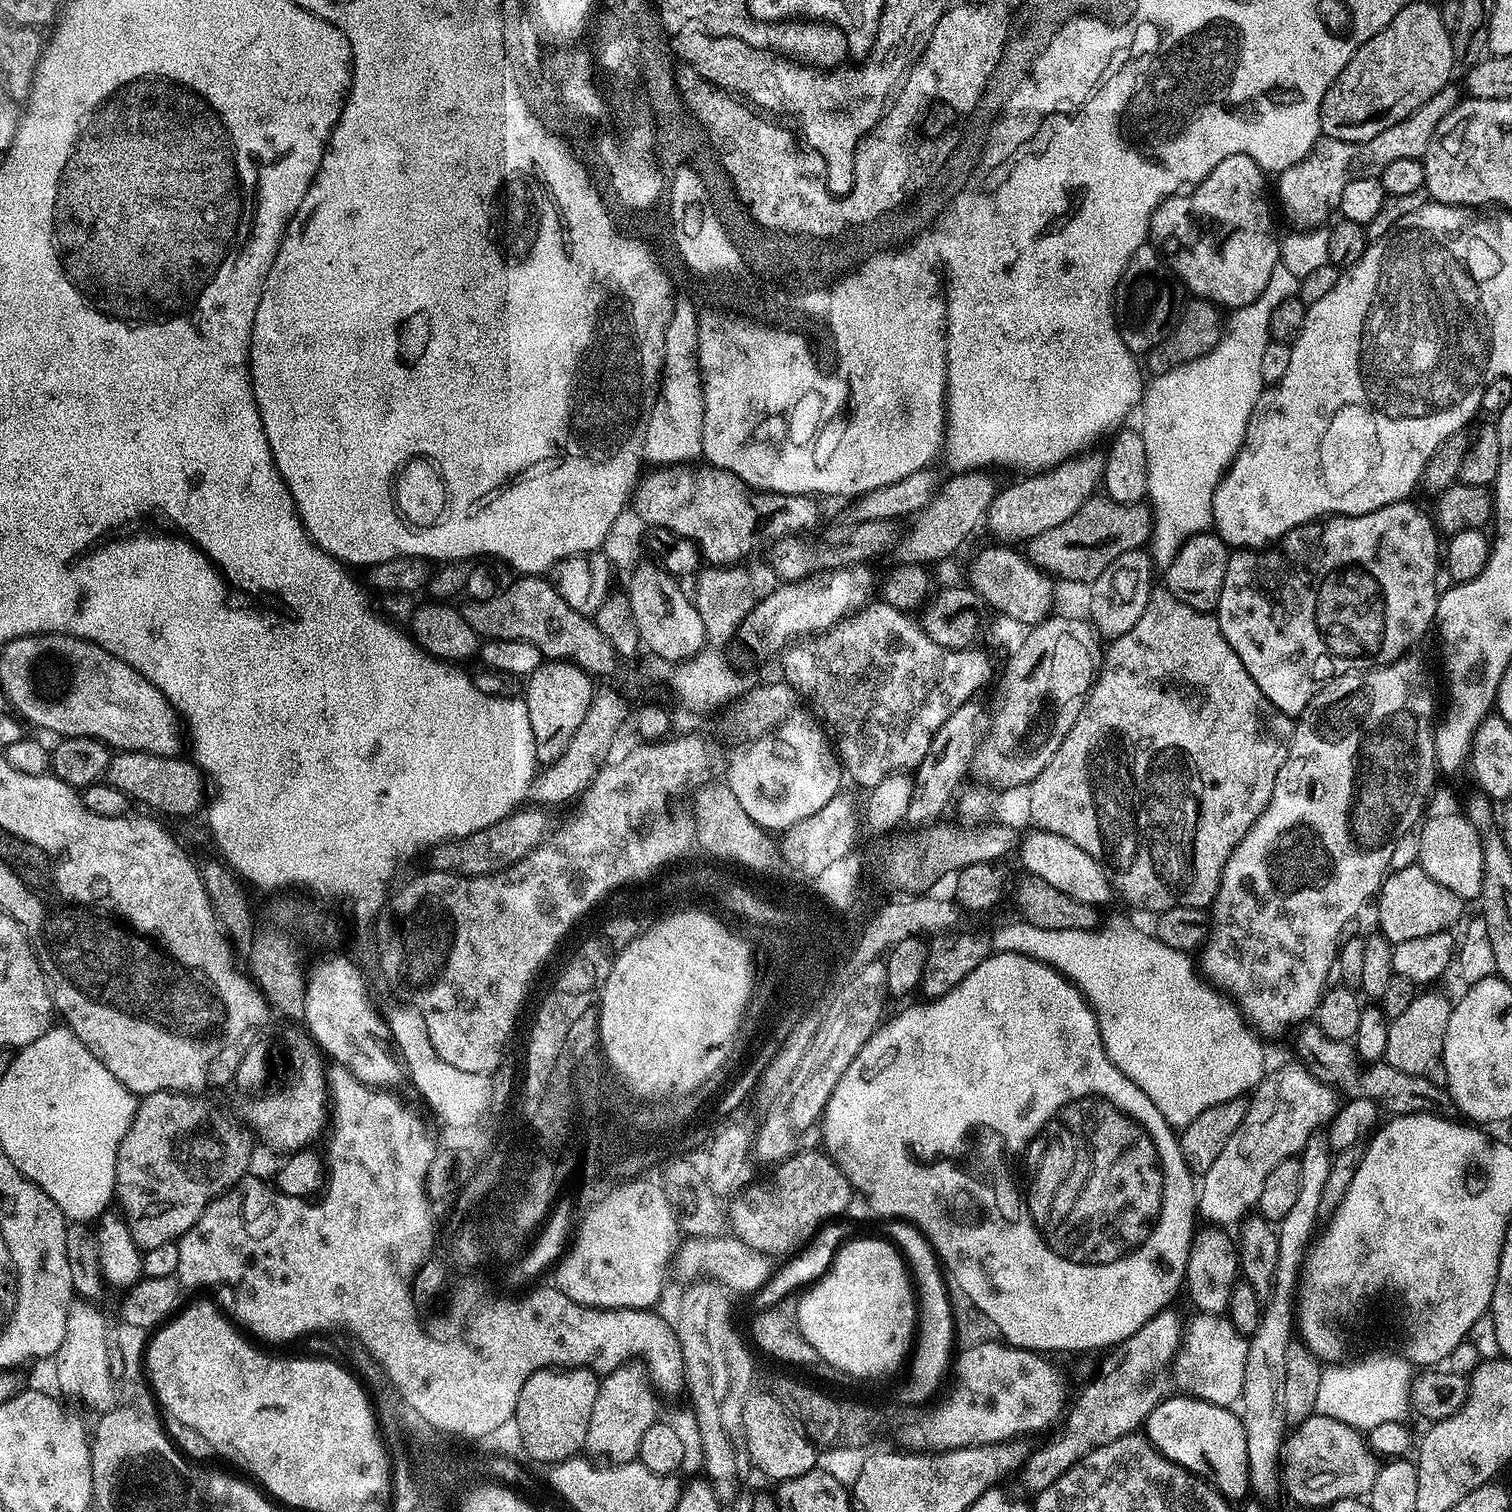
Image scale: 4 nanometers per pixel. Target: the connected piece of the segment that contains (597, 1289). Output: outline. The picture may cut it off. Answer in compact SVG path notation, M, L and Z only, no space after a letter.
M647 1178L632 1180L628 1185L616 1188L609 1193L606 1202L592 1212L590 1218L579 1223L578 1231L586 1242L586 1254L572 1258L570 1266L562 1272L554 1272L554 1286L574 1302L586 1308L646 1308L655 1309L660 1295L664 1292L664 1283L668 1280L668 1267L672 1259L677 1259L682 1247L680 1216L674 1207L671 1195L662 1185Z

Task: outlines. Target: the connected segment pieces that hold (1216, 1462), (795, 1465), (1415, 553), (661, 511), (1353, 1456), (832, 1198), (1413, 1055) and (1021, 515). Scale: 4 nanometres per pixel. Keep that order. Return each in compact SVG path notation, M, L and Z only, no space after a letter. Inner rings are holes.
M1191 1394L1176 1395L1180 1396L1169 1395L1161 1400L1148 1415L1146 1435L1149 1443L1167 1460L1174 1461L1201 1480L1207 1480L1225 1500L1243 1501L1250 1489L1243 1419L1237 1413L1235 1416L1231 1407L1197 1400Z
M768 1390L758 1392L749 1395L742 1410L747 1459L752 1459L773 1482L798 1478L798 1474L806 1474L811 1468L817 1467L816 1444L801 1431L776 1395Z
M1399 500L1390 506L1382 506L1382 510L1374 510L1370 514L1362 514L1361 516L1329 516L1321 519L1319 522L1303 524L1302 526L1295 528L1294 530L1286 533L1275 546L1269 546L1263 550L1236 550L1229 555L1228 565L1226 566L1226 578L1222 582L1220 597L1218 598L1218 602L1216 603L1214 609L1216 621L1220 624L1222 634L1226 638L1226 642L1234 650L1234 654L1238 654L1238 658L1242 658L1242 666L1246 666L1246 670L1250 674L1250 678L1254 678L1254 682L1258 682L1258 690L1262 690L1262 694L1266 694L1266 698L1270 698L1270 702L1278 710L1282 710L1286 713L1287 716L1293 718L1299 716L1303 708L1310 702L1310 698L1313 697L1313 694L1315 692L1319 692L1325 682L1341 676L1342 674L1346 674L1347 672L1362 672L1366 668L1374 668L1382 664L1391 664L1392 661L1397 659L1397 657L1403 655L1408 649L1411 649L1408 647L1410 647L1411 644L1414 643L1415 640L1418 639L1428 627L1430 629L1433 627L1436 618L1436 601L1438 599L1438 593L1436 590L1436 569L1442 560L1442 540L1439 540L1441 537L1438 535L1438 528L1434 523L1433 517L1429 515L1429 513L1427 516L1427 514L1424 513L1418 505L1412 503L1413 502L1409 502L1408 500ZM1278 608L1312 608L1312 622L1314 622L1314 630L1308 630L1308 626L1306 626L1306 632L1300 632L1300 626L1296 628L1296 624L1292 622L1290 614L1288 614L1288 612L1284 612L1284 610L1280 610L1280 612L1278 612Z
M704 466L694 474L690 471L688 468L664 468L655 471L658 473L648 480L646 478L642 484L646 500L644 515L649 525L669 529L678 538L696 542L701 557L711 565L735 565L757 549L801 535L820 520L821 501L811 493L757 493L753 504L752 490L736 474L711 466ZM762 513L770 519L760 519Z
M1313 1414L1297 1423L1287 1433L1280 1453L1278 1476L1282 1484L1284 1480L1284 1488L1294 1503L1305 1504L1308 1508L1327 1509L1339 1500L1351 1500L1367 1494L1374 1486L1374 1478L1377 1476L1378 1468L1377 1457L1369 1450L1363 1435L1358 1430L1334 1418Z
M797 1150L787 1160L779 1161L774 1168L776 1173L767 1177L765 1187L754 1188L752 1192L744 1188L738 1198L731 1201L732 1216L730 1214L730 1220L734 1225L737 1237L746 1238L748 1241L752 1241L756 1247L765 1248L768 1251L784 1251L784 1248L800 1244L800 1240L808 1244L824 1225L844 1216L843 1212L847 1210L852 1196L854 1197L854 1189L851 1181L848 1180L847 1173L840 1168L827 1151L804 1151Z
M1436 990L1417 993L1414 1002L1398 1018L1389 1021L1384 1061L1406 1073L1425 1075L1430 1066L1443 1057L1446 1026L1452 1012L1451 999Z
M1084 450L1030 476L999 489L986 515L986 526L996 534L1012 540L1031 541L1040 533L1072 517L1099 489L1104 474L1104 457L1100 451Z

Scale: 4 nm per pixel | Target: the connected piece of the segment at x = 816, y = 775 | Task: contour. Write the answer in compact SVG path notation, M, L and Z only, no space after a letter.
M797 711L779 721L775 731L756 738L760 740L754 741L741 756L736 756L733 760L731 757L726 768L726 784L732 788L735 798L742 804L746 814L758 826L776 834L780 831L783 833L803 819L818 814L818 810L822 810L822 806L826 806L826 802L830 802L841 791L842 765L834 751L833 742L822 727L821 721L815 715L805 712Z

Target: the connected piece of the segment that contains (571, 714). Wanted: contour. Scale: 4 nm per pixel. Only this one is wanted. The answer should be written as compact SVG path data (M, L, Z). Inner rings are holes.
M550 660L541 662L526 682L528 693L523 693L522 699L530 714L536 762L540 766L549 766L566 754L570 740L577 733L578 726L582 726L582 718L586 718L586 710L590 710L594 699L594 680L576 664L569 664L567 660Z

